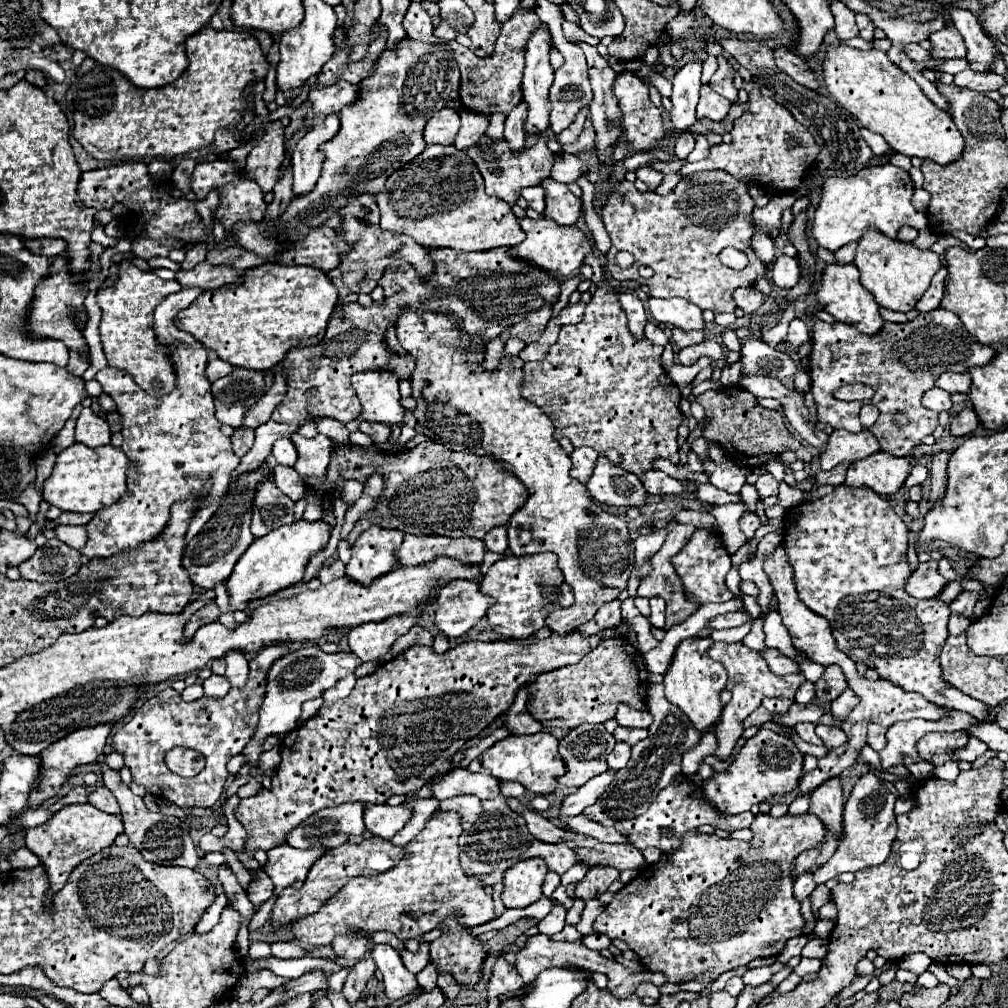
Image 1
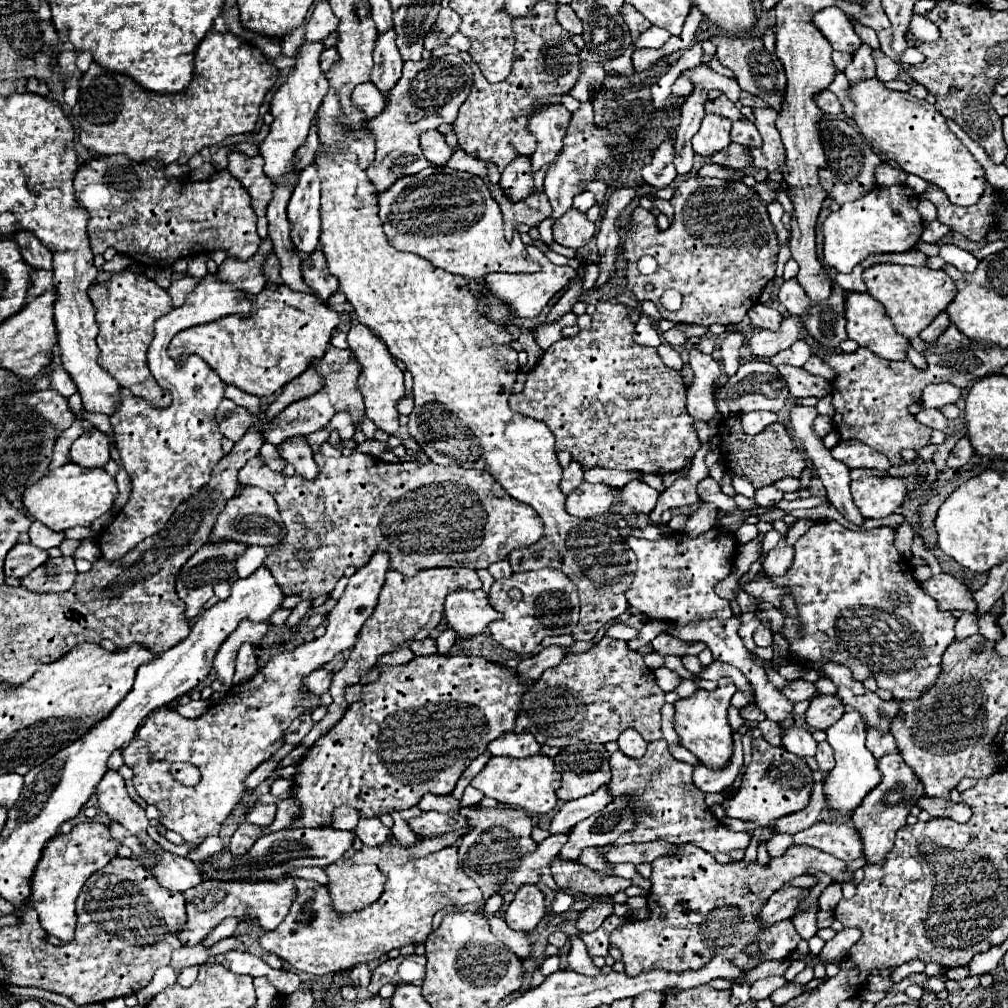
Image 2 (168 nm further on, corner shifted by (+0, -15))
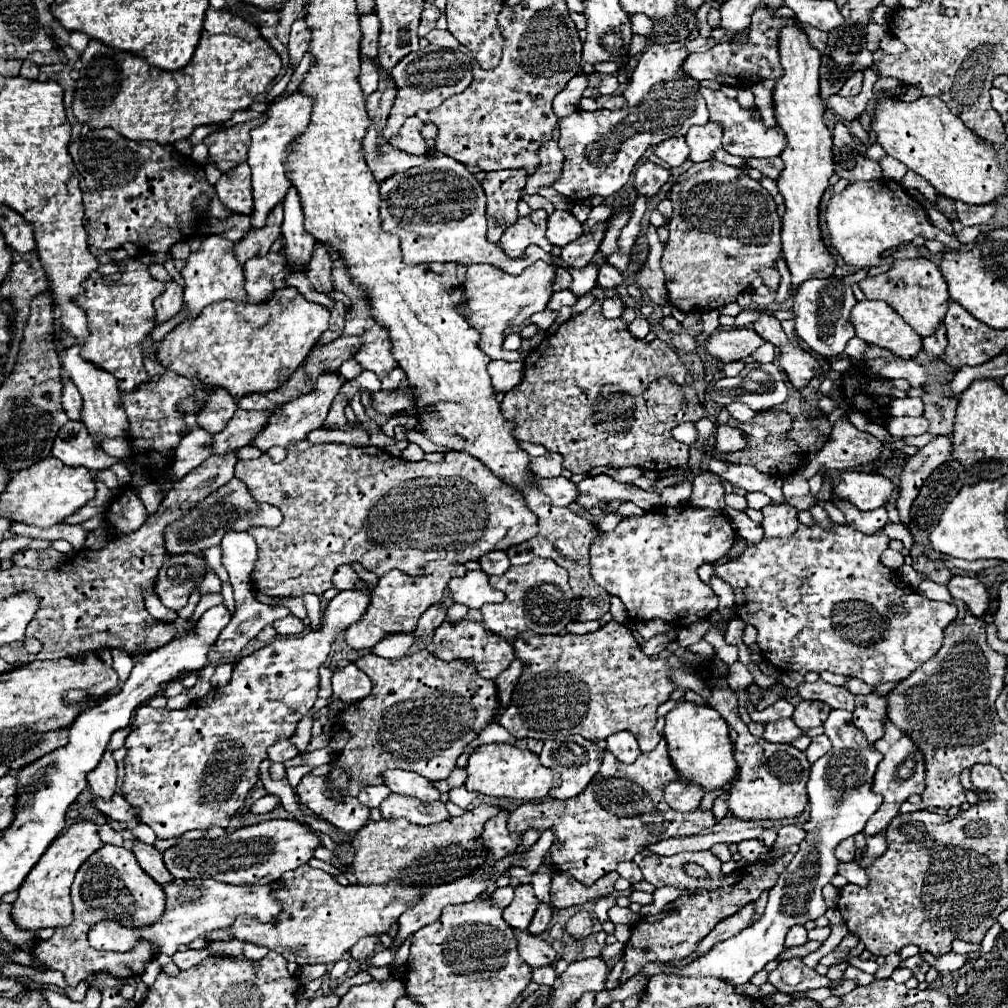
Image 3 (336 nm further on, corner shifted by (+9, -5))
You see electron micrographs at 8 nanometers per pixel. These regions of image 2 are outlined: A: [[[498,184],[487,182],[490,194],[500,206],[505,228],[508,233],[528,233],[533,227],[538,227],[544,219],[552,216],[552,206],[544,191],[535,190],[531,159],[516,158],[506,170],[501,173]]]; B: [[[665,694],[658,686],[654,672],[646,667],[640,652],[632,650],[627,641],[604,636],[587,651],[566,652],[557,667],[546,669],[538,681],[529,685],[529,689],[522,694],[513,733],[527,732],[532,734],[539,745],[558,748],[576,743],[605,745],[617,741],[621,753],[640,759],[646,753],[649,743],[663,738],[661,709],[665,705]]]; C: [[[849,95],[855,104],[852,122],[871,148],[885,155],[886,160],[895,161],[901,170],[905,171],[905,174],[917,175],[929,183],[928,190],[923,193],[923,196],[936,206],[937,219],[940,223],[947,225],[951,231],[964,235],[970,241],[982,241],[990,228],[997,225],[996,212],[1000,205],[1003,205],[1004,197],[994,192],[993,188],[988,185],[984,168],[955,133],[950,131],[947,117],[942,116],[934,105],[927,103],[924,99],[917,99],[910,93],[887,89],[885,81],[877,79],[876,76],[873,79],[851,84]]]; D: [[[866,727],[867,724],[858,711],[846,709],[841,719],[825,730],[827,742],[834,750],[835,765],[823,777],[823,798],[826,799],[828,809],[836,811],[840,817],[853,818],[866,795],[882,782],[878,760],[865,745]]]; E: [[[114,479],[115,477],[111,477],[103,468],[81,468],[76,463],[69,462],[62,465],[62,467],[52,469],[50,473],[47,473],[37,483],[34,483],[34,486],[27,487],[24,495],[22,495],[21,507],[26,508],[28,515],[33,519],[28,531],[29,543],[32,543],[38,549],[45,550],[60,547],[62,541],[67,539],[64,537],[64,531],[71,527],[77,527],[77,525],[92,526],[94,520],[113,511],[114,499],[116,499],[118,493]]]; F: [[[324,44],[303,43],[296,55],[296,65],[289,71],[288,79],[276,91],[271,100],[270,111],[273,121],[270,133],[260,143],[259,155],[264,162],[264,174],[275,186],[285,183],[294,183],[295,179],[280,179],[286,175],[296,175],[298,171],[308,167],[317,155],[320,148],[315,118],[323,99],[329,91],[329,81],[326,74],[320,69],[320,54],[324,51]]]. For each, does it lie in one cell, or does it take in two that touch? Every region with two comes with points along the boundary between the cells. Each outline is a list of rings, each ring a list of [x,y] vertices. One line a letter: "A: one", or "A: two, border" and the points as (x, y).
A: two, border (497, 184), (511, 202), (526, 198), (534, 189)
B: two, border (617, 740), (626, 729), (634, 729), (648, 743)
C: two, border (929, 184), (937, 186), (952, 202), (961, 206), (976, 202), (983, 195), (987, 184)
D: one
E: two, border (33, 520), (41, 522), (51, 530), (62, 533)
F: two, border (314, 123), (309, 129), (305, 142), (295, 152), (295, 167), (298, 170)

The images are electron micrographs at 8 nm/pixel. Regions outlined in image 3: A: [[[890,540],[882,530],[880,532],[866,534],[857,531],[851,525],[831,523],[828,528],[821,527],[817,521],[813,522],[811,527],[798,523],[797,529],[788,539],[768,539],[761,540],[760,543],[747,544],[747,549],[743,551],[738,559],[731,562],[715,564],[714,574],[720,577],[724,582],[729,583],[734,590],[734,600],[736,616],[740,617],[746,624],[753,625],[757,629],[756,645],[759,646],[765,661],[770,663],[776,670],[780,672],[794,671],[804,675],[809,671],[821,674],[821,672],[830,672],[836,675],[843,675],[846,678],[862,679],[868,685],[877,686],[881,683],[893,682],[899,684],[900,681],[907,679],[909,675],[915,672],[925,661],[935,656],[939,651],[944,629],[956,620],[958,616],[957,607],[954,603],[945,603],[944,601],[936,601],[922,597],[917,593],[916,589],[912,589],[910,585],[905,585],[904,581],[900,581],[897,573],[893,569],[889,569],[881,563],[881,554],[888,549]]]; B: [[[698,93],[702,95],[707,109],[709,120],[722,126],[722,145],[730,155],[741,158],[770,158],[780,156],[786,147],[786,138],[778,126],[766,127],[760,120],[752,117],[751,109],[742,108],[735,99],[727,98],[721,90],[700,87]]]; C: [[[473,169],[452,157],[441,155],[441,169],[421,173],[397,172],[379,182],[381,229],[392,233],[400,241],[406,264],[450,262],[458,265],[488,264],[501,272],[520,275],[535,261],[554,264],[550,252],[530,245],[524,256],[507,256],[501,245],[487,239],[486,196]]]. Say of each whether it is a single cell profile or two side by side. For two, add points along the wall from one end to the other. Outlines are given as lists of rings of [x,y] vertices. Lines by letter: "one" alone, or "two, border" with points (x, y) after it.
A: one
B: one
C: one

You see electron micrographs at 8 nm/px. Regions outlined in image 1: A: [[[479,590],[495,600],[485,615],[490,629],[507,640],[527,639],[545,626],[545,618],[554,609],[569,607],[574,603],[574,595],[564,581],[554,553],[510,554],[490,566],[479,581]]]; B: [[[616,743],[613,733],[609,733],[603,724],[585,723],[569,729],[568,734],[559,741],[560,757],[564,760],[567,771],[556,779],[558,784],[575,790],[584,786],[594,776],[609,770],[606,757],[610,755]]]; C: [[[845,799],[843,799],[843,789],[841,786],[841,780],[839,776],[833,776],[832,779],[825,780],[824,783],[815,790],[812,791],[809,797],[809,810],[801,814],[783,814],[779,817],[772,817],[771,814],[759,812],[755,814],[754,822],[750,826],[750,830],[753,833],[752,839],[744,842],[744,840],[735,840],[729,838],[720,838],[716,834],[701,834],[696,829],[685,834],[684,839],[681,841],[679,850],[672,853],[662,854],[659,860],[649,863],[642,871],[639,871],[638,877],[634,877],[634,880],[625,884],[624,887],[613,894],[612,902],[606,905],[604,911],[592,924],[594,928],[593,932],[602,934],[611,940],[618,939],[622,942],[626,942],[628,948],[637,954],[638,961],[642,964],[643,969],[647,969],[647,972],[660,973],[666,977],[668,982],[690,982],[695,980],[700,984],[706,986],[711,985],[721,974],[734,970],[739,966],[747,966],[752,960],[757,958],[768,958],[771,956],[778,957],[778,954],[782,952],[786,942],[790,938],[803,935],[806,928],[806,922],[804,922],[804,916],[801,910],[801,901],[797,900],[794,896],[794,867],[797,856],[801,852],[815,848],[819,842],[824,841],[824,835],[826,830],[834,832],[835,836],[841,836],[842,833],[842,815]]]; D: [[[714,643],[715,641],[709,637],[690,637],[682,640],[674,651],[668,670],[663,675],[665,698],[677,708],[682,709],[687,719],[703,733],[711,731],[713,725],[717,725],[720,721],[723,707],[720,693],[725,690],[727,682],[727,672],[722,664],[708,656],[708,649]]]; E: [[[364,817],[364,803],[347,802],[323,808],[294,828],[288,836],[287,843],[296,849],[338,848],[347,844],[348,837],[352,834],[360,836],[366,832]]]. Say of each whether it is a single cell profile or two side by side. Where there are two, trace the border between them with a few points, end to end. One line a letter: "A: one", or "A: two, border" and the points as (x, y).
A: one
B: one
C: two, border (807, 812), (813, 813), (827, 828)
D: one
E: one

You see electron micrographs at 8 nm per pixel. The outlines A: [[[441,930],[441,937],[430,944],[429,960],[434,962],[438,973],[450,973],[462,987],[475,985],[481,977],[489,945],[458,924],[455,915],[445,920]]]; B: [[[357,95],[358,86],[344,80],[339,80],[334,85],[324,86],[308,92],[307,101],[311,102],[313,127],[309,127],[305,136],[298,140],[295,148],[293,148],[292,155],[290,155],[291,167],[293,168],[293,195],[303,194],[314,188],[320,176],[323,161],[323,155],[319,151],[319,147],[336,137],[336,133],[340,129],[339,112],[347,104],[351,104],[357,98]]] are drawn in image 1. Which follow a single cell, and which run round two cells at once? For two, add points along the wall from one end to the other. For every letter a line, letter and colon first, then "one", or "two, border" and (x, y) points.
A: one
B: two, border (338, 113), (329, 113), (322, 123), (313, 126)

